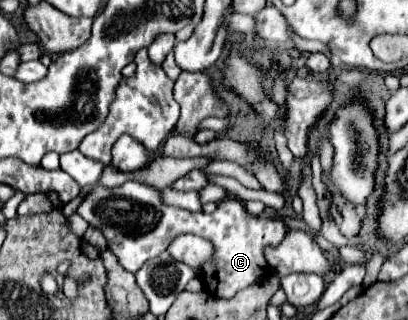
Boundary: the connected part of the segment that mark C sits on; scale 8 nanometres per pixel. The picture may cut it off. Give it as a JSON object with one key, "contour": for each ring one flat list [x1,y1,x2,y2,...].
{"contour":[[127,181,119,187,95,187,79,203,77,213,107,239,107,251,111,251,119,265,131,273,137,273,145,261,157,257,167,249,173,237,179,233,195,233,214,245,211,263,201,267,201,278,206,289,217,299,231,299,239,289,249,287,255,279,265,277,267,261,263,257,265,245,277,245,283,239,283,221,273,221,265,215,251,217,237,199,225,199,213,213,191,213,175,207,167,207,161,201,159,189]]}

